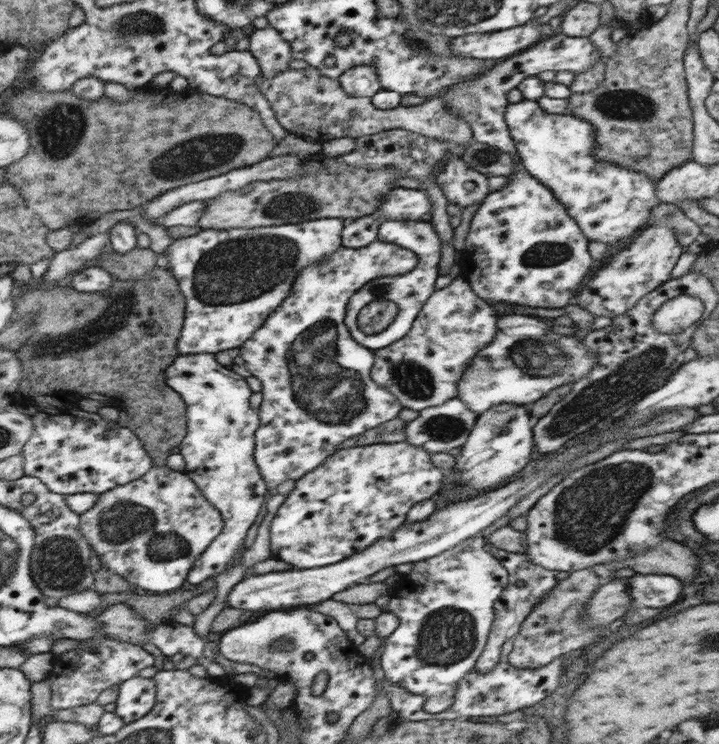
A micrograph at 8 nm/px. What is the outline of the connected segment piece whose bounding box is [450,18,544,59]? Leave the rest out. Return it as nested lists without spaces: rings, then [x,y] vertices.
[[[535,18],[523,25],[506,30],[469,34],[453,38],[453,40],[450,40],[450,49],[452,49],[454,55],[462,55],[462,57],[506,59],[507,57],[526,50],[526,48],[530,48],[530,46],[534,46],[534,44],[544,39],[544,37],[540,35],[542,25],[536,23],[534,19]]]

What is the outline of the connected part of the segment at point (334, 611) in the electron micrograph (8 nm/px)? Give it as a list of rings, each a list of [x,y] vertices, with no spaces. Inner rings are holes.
[[[328,599],[322,603],[308,605],[306,607],[320,611],[322,614],[332,616],[348,635],[348,639],[354,640],[356,644],[362,644],[365,641],[365,637],[357,630],[359,618],[354,611],[354,605]]]

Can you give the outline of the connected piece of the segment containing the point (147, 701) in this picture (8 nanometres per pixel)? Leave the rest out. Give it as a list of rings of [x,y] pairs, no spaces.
[[[136,676],[119,686],[115,713],[125,723],[134,722],[146,716],[157,704],[157,684],[154,679]]]

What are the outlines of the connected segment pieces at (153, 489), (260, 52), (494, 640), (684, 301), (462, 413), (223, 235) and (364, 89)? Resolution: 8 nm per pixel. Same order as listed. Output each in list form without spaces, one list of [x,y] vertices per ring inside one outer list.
[[[154,465],[152,470],[148,472],[141,479],[134,481],[133,483],[126,484],[122,487],[114,488],[114,491],[106,492],[100,495],[100,502],[90,512],[82,515],[82,533],[86,535],[86,539],[93,543],[93,548],[100,556],[102,564],[108,566],[113,572],[124,577],[126,581],[133,585],[140,586],[153,594],[163,594],[174,591],[176,588],[180,588],[187,580],[188,571],[194,563],[194,559],[200,557],[200,554],[206,550],[206,547],[214,541],[216,536],[223,530],[224,520],[222,520],[221,513],[217,508],[214,508],[213,504],[210,504],[209,500],[204,498],[202,491],[198,489],[198,484],[195,484],[185,472],[175,472],[166,465],[157,466]]]
[[[274,27],[254,29],[248,37],[248,50],[258,61],[261,73],[266,79],[274,78],[278,72],[290,70],[292,47]]]
[[[487,541],[484,549],[502,563],[502,566],[508,571],[509,581],[506,588],[502,590],[499,600],[494,602],[494,615],[496,615],[496,618],[494,618],[487,642],[474,668],[474,671],[476,673],[480,672],[480,674],[488,674],[488,672],[494,670],[494,666],[500,663],[500,656],[502,656],[500,652],[504,642],[506,642],[508,638],[512,638],[512,636],[514,638],[518,634],[522,623],[525,622],[526,618],[529,618],[530,611],[534,610],[534,605],[536,605],[548,591],[552,591],[552,589],[558,585],[558,581],[566,579],[566,577],[572,573],[572,571],[546,570],[546,568],[542,568],[542,566],[538,566],[538,564],[532,564],[526,554],[506,552],[506,550],[502,550],[502,548],[496,548],[496,546],[488,544]]]
[[[690,295],[676,296],[654,312],[652,328],[662,333],[680,333],[682,329],[698,322],[703,312],[702,299]]]
[[[458,398],[451,399],[438,407],[429,407],[418,411],[418,417],[406,424],[405,441],[425,448],[429,454],[448,452],[452,448],[464,446],[468,435],[475,425],[478,414],[466,407]]]
[[[325,218],[275,227],[202,229],[196,235],[174,240],[166,252],[159,255],[159,264],[162,260],[168,261],[169,270],[179,280],[185,296],[184,326],[177,342],[180,354],[216,355],[220,351],[242,347],[266,323],[272,312],[281,307],[298,274],[312,264],[320,264],[342,247],[345,223],[342,218]]]
[[[366,64],[350,68],[337,79],[341,80],[342,88],[350,96],[368,96],[368,98],[371,98],[382,90],[381,80],[376,68],[374,66],[366,66]]]

